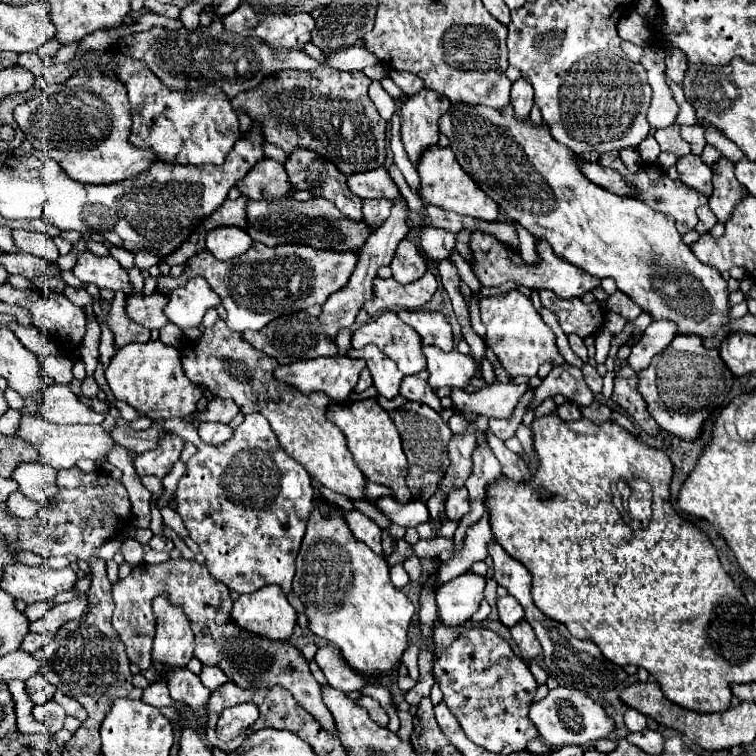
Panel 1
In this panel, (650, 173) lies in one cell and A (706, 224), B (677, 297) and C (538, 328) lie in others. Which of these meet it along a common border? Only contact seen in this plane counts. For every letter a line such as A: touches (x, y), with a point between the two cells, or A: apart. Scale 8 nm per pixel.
A: touches (697, 214)
B: touches (659, 211)
C: apart

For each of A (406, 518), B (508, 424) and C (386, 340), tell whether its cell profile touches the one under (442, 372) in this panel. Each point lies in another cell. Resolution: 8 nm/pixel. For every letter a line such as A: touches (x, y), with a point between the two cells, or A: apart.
A: apart
B: apart
C: touches (424, 357)

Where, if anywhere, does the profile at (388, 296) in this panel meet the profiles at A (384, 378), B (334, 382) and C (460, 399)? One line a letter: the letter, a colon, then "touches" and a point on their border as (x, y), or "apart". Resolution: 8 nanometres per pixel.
A: apart
B: apart
C: apart

